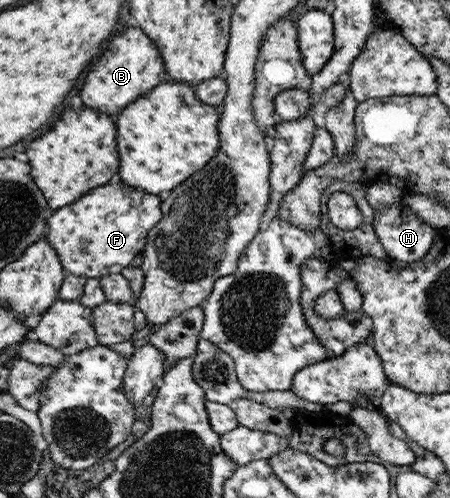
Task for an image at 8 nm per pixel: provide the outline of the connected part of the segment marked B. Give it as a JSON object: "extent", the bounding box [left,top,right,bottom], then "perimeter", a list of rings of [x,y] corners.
{"extent":[81,27,169,115],"perimeter":[[[127,27],[120,32],[118,37],[108,43],[100,61],[87,77],[81,93],[85,106],[110,115],[119,114],[139,97],[169,80],[157,43],[146,35],[142,27]]]}

